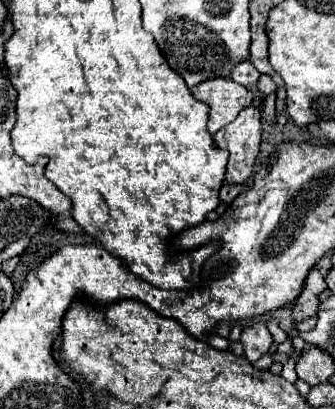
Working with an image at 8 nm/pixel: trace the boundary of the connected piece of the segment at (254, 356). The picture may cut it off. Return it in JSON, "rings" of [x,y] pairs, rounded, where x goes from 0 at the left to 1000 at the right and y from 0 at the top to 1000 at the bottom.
{"rings":[[[773,785],[773,790],[755,790],[755,795],[725,804],[719,839],[725,839],[725,853],[731,853],[731,873],[749,888],[761,888],[779,868],[791,868],[803,858],[803,844],[815,839],[815,824],[797,809],[791,790]]]}

